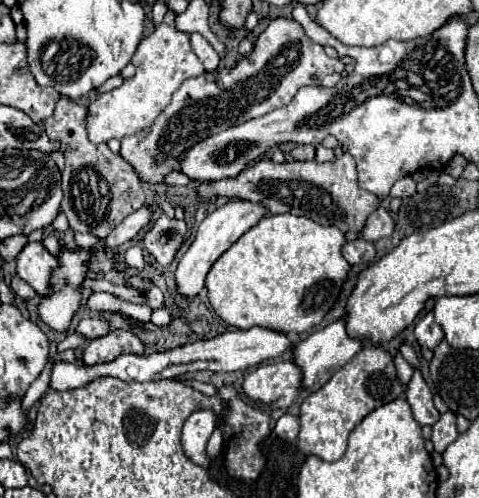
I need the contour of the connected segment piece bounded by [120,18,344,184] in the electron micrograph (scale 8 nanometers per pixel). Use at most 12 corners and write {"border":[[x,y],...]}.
{"border":[[276,18],[234,68],[184,80],[120,140],[140,180],[290,104],[344,64]]}

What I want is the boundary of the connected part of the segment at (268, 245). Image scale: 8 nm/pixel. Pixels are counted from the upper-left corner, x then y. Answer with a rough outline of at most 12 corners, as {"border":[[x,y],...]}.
{"border":[[264,216],[206,276],[226,324],[308,332],[350,270],[338,228]]}

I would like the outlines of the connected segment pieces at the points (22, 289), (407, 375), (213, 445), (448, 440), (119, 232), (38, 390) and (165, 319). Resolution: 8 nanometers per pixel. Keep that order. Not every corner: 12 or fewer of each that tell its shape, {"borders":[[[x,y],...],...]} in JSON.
{"borders":[[[12,278],[10,290],[22,300],[36,296],[22,278]],[[396,354],[396,370],[402,384],[412,380],[414,370],[400,354]],[[216,428],[208,440],[208,456],[216,458],[222,448],[222,430]],[[456,414],[432,426],[434,450],[442,454],[458,438]],[[142,206],[126,216],[108,238],[116,248],[132,240],[152,218],[152,208]],[[48,360],[46,370],[24,394],[24,410],[48,390],[48,376],[55,361]],[[166,307],[153,310],[151,322],[157,326],[168,326],[170,311]]]}

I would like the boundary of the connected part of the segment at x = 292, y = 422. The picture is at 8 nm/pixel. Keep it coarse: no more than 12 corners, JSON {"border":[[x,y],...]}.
{"border":[[284,414],[274,432],[288,442],[296,442],[300,432],[298,416]]}

